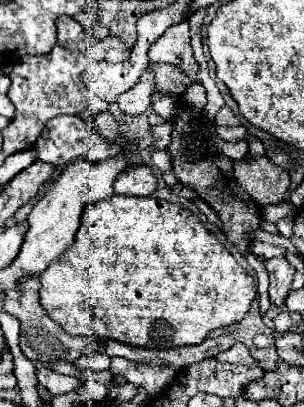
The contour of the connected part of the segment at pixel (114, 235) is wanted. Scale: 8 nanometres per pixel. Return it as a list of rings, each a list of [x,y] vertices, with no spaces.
[[[113,195],[113,199],[91,203],[83,213],[81,227],[75,235],[75,243],[59,259],[55,259],[55,263],[51,263],[51,267],[47,267],[47,271],[43,271],[43,275],[39,275],[39,279],[41,279],[41,291],[39,291],[41,307],[69,335],[99,335],[103,339],[115,339],[115,341],[135,345],[135,347],[145,347],[145,349],[171,349],[171,347],[181,347],[181,345],[199,345],[213,331],[239,323],[247,315],[253,299],[257,297],[253,277],[245,273],[245,269],[223,247],[223,243],[217,239],[217,235],[207,231],[197,217],[187,217],[185,207],[179,207],[179,205],[173,205],[163,199],[155,199],[155,197]]]

